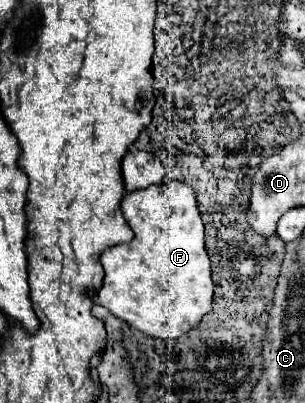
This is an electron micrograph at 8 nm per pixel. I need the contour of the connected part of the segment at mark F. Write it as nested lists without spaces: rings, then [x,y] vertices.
[[[135,147],[123,159],[121,171],[125,189],[133,191],[125,195],[121,211],[135,239],[129,245],[105,251],[105,279],[95,295],[95,303],[149,337],[175,341],[191,331],[211,311],[213,303],[211,261],[203,243],[203,221],[195,193],[181,181],[165,181],[163,163]]]

